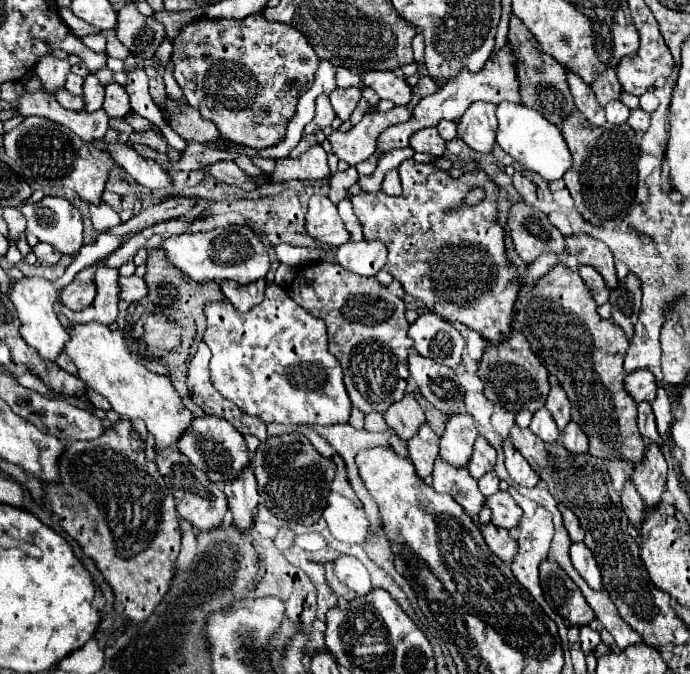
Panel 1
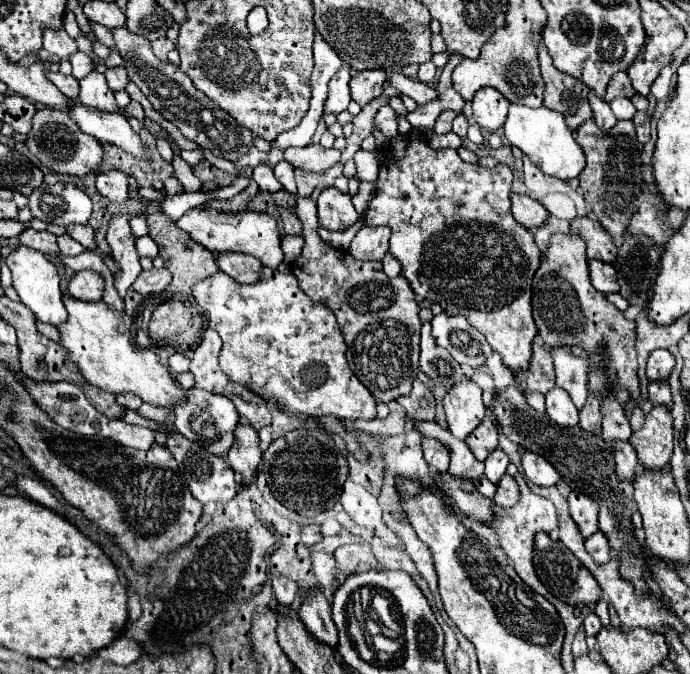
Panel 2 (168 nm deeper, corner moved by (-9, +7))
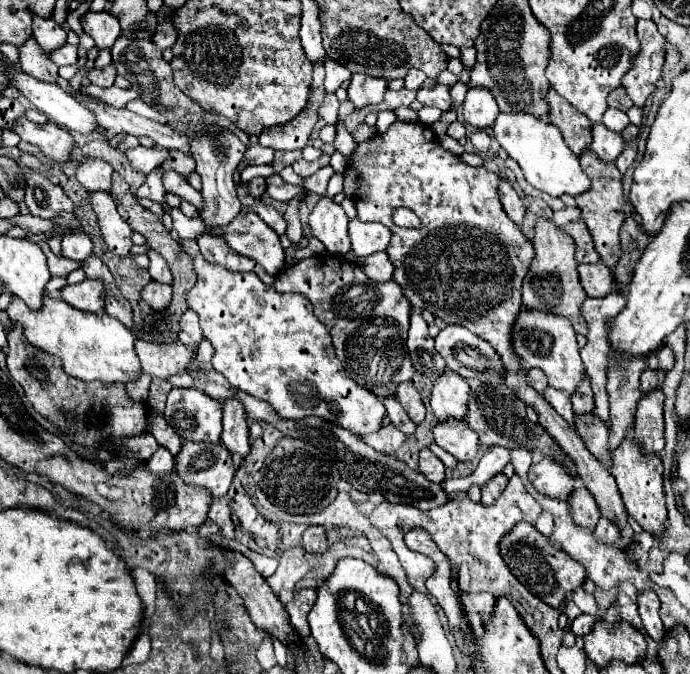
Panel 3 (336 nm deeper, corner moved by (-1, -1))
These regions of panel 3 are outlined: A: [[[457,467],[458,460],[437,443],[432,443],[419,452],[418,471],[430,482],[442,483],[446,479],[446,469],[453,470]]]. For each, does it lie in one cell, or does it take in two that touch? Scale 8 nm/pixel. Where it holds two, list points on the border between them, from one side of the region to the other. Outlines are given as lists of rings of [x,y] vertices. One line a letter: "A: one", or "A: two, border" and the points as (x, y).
A: two, border (428, 446), (437, 457), (446, 468)

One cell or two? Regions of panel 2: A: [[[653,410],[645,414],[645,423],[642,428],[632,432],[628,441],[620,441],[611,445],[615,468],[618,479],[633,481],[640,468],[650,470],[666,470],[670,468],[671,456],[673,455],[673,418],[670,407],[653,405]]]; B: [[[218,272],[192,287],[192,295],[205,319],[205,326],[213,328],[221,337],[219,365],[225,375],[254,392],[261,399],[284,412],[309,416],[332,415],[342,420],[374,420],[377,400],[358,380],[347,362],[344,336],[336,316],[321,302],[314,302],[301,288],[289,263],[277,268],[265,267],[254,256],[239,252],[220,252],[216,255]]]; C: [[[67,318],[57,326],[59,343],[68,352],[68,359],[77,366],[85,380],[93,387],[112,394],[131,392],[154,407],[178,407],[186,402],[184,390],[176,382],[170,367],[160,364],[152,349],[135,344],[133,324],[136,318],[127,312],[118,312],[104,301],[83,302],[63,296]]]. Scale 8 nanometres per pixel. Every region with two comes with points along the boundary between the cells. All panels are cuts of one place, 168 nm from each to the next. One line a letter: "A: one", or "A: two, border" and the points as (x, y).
A: two, border (628, 440), (635, 450), (641, 467)
B: two, border (262, 266), (258, 278), (251, 283), (240, 283), (220, 269)
C: one

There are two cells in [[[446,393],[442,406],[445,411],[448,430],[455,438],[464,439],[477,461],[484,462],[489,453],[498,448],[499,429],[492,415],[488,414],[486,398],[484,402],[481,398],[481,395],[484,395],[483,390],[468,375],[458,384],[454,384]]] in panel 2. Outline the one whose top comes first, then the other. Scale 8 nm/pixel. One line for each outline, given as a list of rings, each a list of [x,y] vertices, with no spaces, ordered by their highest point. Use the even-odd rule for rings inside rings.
[[[468,375],[458,384],[454,384],[446,393],[442,406],[448,430],[455,438],[468,438],[488,414],[486,398],[484,402],[481,398],[484,392]]]
[[[486,414],[481,424],[474,428],[474,432],[464,439],[477,461],[484,462],[489,453],[498,448],[498,433],[498,425],[494,422],[494,418]]]

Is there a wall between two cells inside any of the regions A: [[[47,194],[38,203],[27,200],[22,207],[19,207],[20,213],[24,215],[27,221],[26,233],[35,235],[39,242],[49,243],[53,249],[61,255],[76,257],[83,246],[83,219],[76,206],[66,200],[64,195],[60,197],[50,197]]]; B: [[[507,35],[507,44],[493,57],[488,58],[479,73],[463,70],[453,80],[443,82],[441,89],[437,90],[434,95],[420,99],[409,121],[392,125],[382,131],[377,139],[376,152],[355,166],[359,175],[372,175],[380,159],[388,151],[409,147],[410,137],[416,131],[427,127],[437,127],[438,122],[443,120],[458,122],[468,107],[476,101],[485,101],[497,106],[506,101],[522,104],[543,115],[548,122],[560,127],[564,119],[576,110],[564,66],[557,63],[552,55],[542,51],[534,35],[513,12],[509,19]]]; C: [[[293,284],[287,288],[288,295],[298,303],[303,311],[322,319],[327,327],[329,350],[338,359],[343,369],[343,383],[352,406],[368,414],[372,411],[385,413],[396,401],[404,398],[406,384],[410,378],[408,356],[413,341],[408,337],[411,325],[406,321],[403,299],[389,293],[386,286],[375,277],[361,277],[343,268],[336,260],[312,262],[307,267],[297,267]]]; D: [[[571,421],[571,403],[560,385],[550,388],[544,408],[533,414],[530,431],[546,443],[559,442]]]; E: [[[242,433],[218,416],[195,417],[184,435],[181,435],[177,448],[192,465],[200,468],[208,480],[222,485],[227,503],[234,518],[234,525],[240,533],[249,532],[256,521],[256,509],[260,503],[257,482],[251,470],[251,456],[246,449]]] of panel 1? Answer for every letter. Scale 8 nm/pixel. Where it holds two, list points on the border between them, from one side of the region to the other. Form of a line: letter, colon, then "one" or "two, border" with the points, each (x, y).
A: one
B: two, border (508, 43), (515, 57), (515, 74), (521, 103)
C: one
D: two, border (544, 408), (550, 413), (560, 434)
E: two, border (250, 466), (246, 467), (237, 477), (226, 481), (222, 485)

